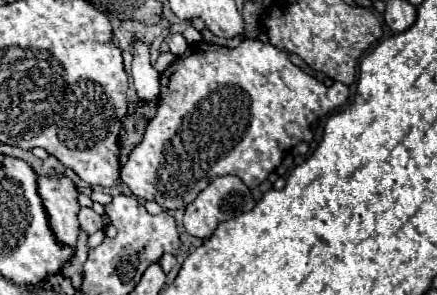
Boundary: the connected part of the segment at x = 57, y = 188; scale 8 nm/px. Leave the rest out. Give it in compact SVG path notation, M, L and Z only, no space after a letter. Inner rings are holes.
M42 175L38 177L38 193L44 201L46 213L50 217L50 227L58 241L64 245L76 247L76 237L80 231L78 225L78 189L70 177L60 175Z

